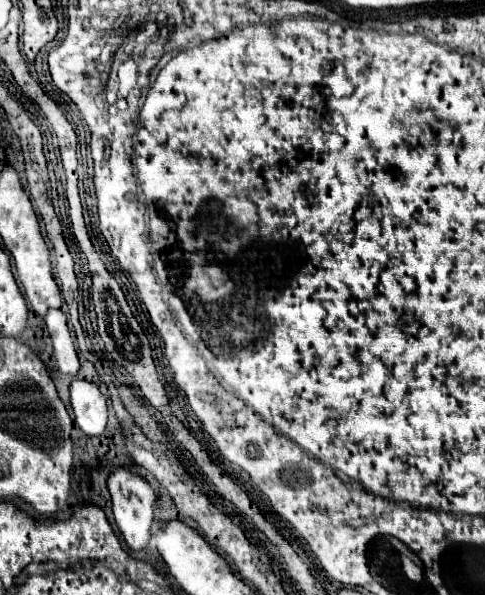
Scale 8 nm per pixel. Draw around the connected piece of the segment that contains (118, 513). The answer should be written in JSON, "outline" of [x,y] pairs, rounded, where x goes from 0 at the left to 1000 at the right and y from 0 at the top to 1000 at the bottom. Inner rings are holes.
{"outline":[[[241,783],[225,803],[221,803],[221,817],[233,837],[233,864],[237,864],[237,877],[258,904],[258,911],[266,914],[270,924],[295,924],[307,911],[307,887],[311,887],[311,874],[315,874],[315,847],[320,847],[320,824],[311,820],[311,813],[291,800],[270,793],[258,783]]]}

